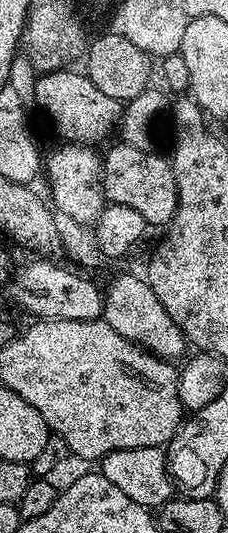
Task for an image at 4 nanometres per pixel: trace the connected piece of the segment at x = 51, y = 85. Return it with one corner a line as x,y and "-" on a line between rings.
61,70
43,72
33,81
34,100
42,112
58,127
65,141
87,146
98,146
101,140
111,139
110,131
119,127
123,105
116,98
108,98
81,71

